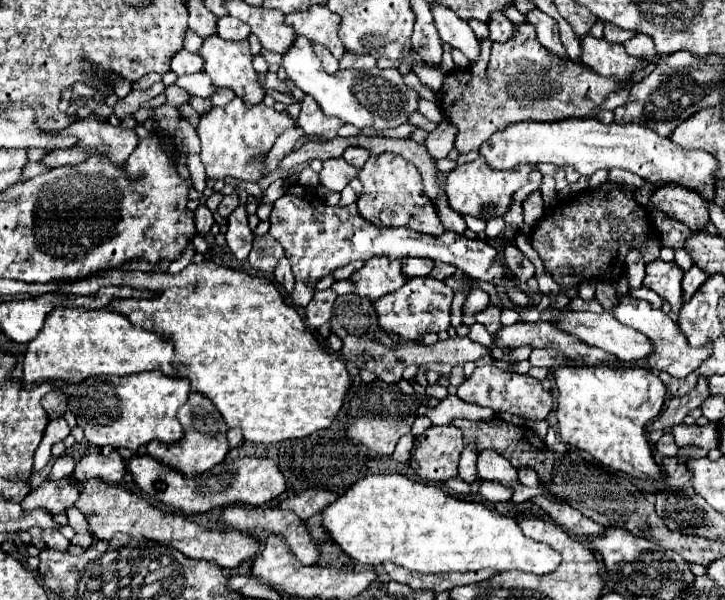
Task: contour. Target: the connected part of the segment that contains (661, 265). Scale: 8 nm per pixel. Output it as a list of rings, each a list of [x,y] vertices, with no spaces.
[[[661,259],[647,265],[647,275],[643,285],[653,289],[661,299],[665,299],[675,313],[683,307],[683,269],[675,263],[665,263]]]

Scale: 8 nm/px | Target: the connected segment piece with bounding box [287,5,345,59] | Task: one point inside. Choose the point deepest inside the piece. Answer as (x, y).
(319, 24)

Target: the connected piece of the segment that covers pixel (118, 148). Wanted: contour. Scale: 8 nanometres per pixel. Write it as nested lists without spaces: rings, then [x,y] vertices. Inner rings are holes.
[[[89,115],[87,119],[79,119],[73,125],[69,125],[67,129],[63,129],[63,135],[75,135],[79,139],[79,143],[71,149],[57,149],[51,151],[43,163],[47,163],[49,167],[63,167],[63,165],[75,165],[75,163],[83,163],[85,159],[89,159],[91,155],[103,155],[107,159],[111,159],[111,163],[115,163],[117,167],[125,167],[127,157],[135,151],[139,137],[133,129],[125,129],[125,127],[113,127],[111,123],[101,123],[97,119],[97,115]]]

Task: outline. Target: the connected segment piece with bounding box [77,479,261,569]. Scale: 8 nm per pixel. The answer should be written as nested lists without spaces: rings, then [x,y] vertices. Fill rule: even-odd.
[[[91,479],[81,485],[81,497],[77,499],[77,509],[81,513],[89,513],[87,521],[93,529],[93,535],[97,539],[111,539],[115,533],[129,533],[129,535],[143,535],[151,541],[157,541],[161,545],[169,545],[177,551],[181,551],[185,557],[191,559],[203,559],[221,565],[223,569],[233,569],[239,567],[245,559],[253,559],[259,551],[259,537],[237,531],[237,529],[207,529],[189,517],[167,513],[159,507],[153,507],[149,501],[137,497],[135,493],[119,487],[105,483],[103,479]]]

